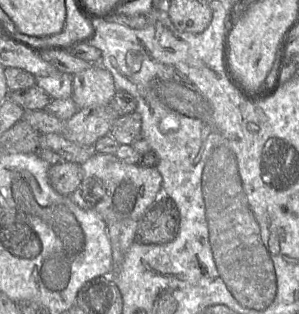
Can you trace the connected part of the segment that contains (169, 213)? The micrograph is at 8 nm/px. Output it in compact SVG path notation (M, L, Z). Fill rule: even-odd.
M161 194L138 221L135 241L141 244L165 244L178 231L180 214L174 201Z

